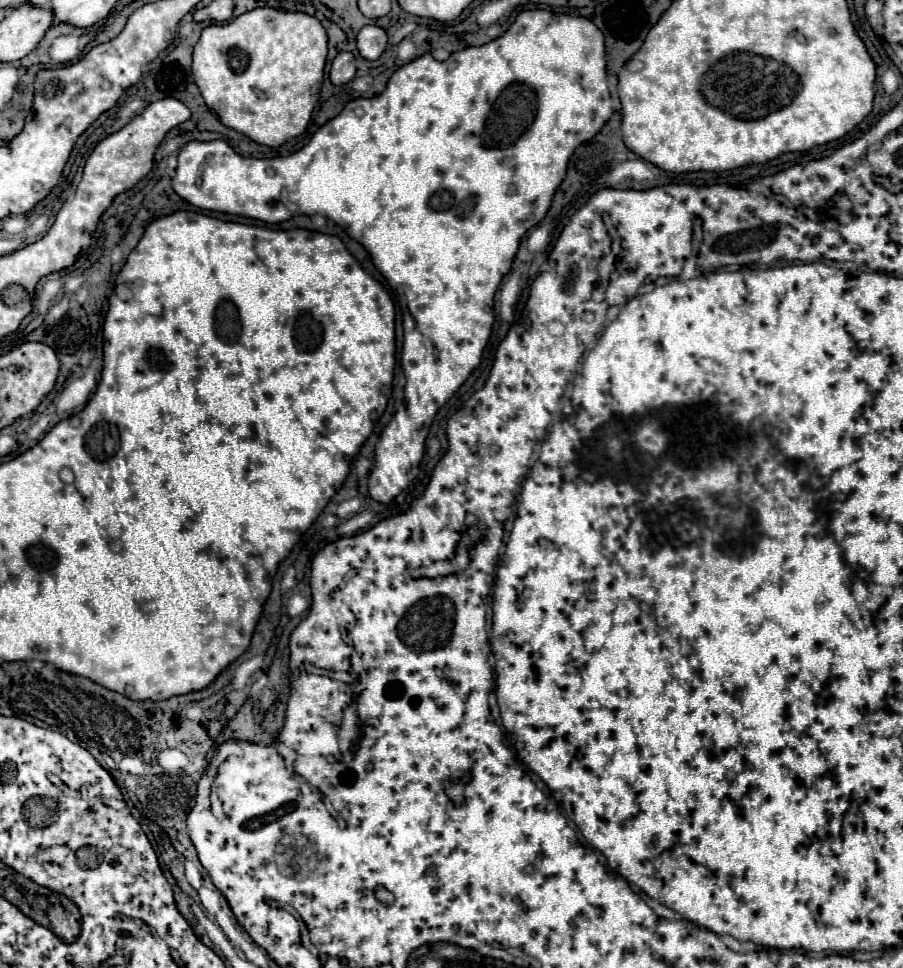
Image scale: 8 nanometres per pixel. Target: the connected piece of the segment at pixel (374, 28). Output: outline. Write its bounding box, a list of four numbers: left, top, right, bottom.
[356,25,386,59]

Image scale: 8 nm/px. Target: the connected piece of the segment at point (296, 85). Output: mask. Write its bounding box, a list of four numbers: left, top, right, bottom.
[192,7,328,147]

